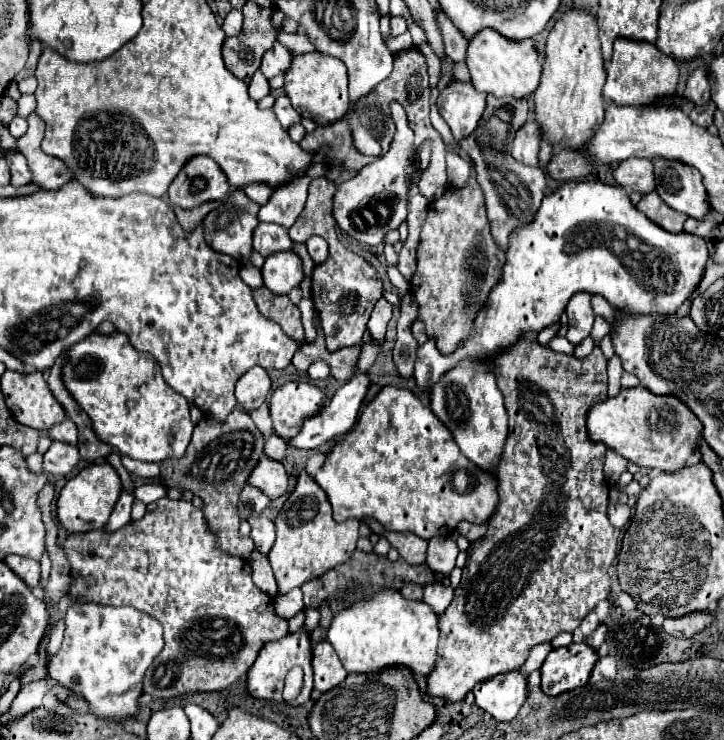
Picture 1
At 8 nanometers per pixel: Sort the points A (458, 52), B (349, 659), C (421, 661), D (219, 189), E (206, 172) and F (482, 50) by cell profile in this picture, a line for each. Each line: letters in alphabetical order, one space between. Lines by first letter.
A
B C
D E
F

